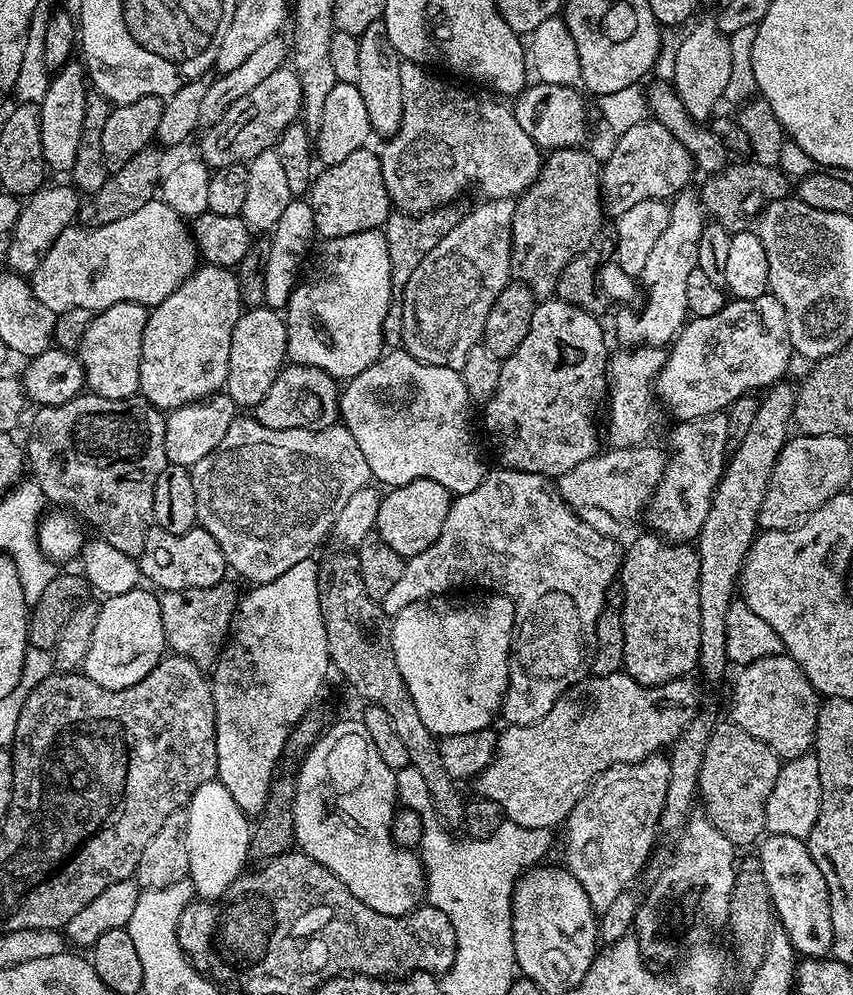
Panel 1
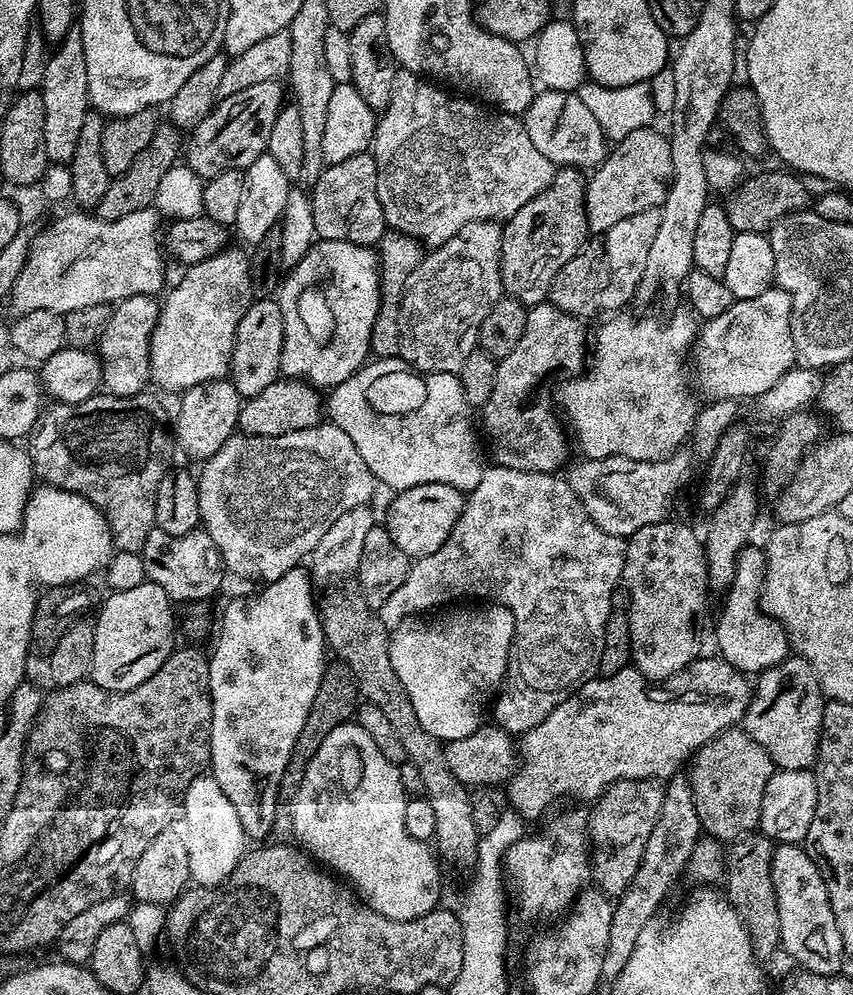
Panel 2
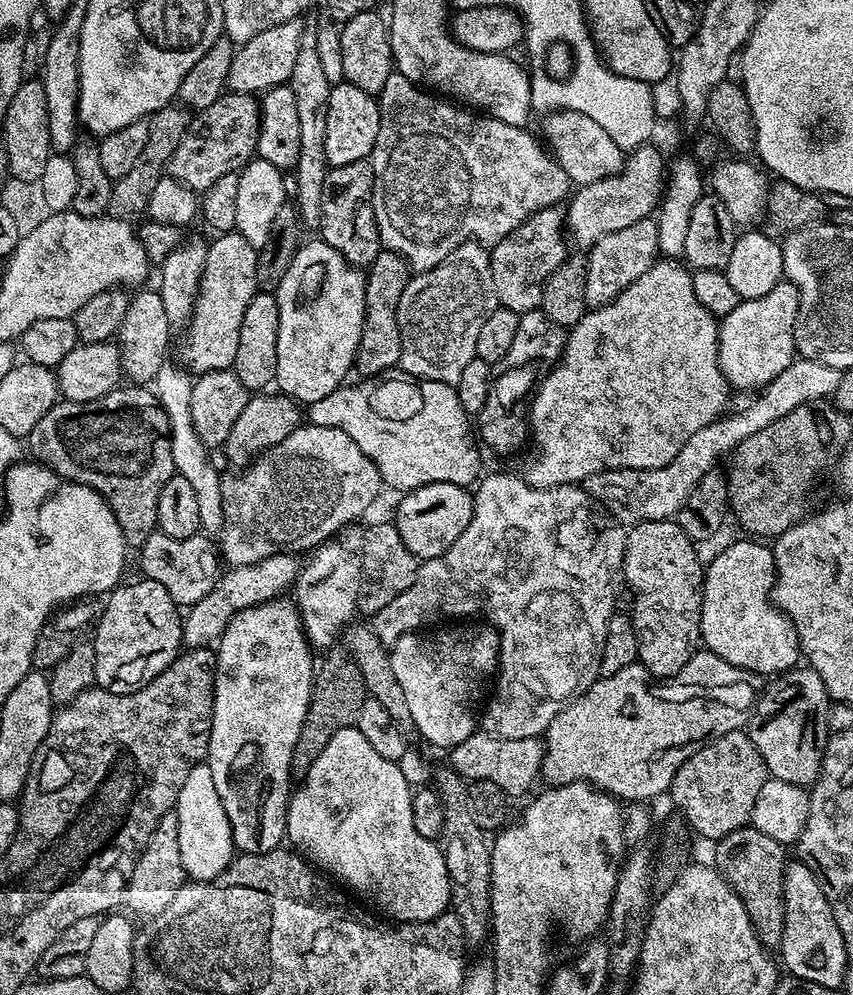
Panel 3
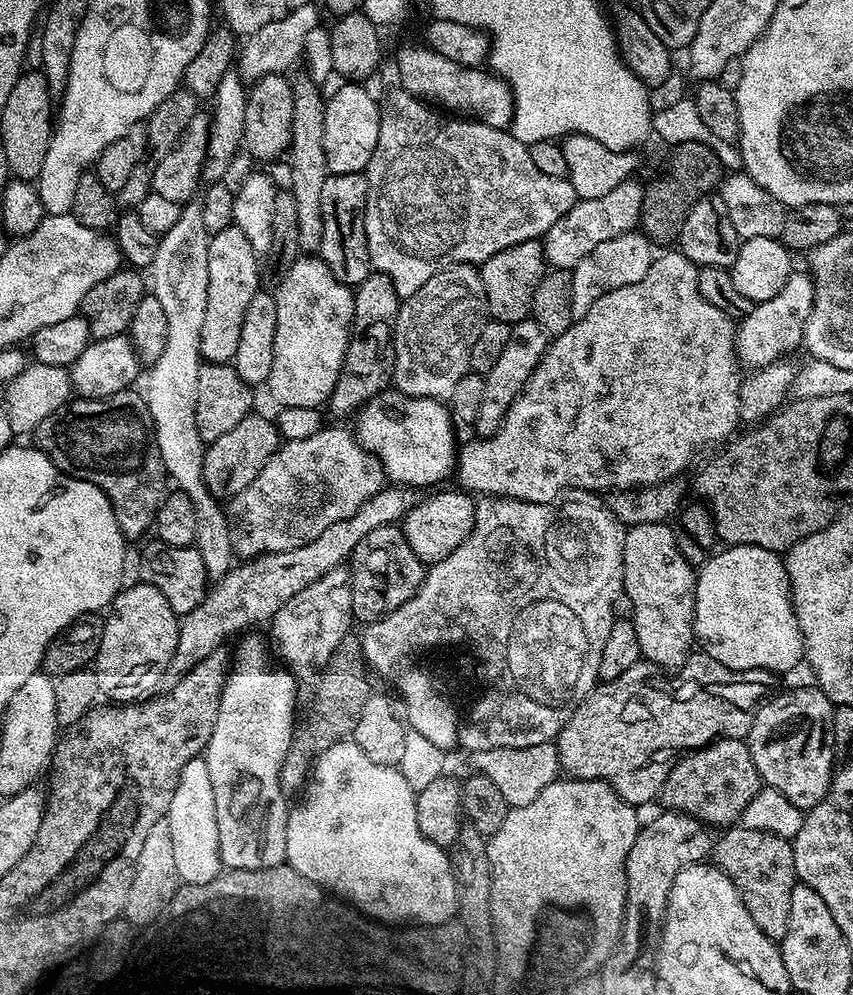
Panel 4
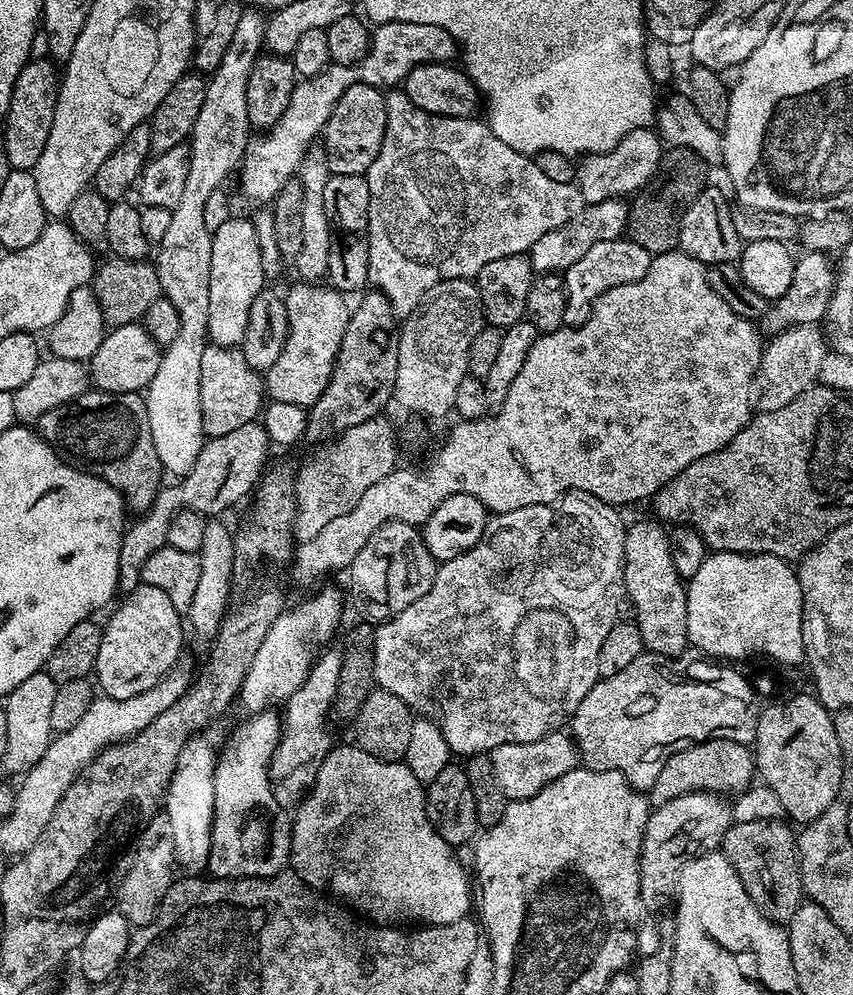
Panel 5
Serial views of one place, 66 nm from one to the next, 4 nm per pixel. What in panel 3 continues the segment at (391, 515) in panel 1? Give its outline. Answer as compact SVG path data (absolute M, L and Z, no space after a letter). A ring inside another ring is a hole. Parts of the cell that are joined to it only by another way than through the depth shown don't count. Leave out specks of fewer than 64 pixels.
M433 482L422 485L412 491L405 491L399 498L400 505L396 508L394 523L402 542L406 542L406 550L414 554L417 561L423 562L430 558L438 558L450 546L466 526L470 526L472 517L473 493L467 487L460 487L450 482Z

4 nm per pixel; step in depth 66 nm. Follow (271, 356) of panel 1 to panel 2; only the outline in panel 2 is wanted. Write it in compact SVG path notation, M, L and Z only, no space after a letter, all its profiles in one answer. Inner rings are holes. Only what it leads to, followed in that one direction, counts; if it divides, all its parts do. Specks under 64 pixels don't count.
M272 298L253 299L251 306L242 314L238 330L234 334L234 350L230 379L242 398L257 396L275 380L281 379L280 359L284 341L284 323L279 303Z

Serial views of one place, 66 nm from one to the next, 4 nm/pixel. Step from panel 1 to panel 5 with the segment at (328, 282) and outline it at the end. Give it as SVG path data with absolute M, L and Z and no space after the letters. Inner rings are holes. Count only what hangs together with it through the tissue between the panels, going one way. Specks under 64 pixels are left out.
M296 282L286 292L286 314L288 315L288 337L278 362L270 366L266 374L266 396L269 401L290 402L305 409L311 408L326 382L330 382L332 367L338 350L342 346L342 334L346 334L350 304L335 288L324 282Z

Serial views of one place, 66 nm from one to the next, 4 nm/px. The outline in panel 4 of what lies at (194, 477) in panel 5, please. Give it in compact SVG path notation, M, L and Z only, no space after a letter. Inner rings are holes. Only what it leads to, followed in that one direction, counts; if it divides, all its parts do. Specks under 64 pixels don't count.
M249 414L234 426L234 430L222 434L222 438L211 441L204 449L204 481L213 496L217 498L231 498L238 495L266 466L266 462L282 443L277 421L264 416Z

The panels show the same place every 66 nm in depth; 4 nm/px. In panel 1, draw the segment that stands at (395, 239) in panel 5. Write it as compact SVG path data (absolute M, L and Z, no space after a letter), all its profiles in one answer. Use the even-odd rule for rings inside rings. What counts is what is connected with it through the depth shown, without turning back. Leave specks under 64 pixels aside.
M404 60L401 63L402 70L402 122L400 128L394 135L387 137L383 141L384 149L379 149L378 155L380 165L382 166L382 178L386 182L386 190L388 196L392 200L393 205L399 211L407 212L410 216L421 216L423 212L433 212L435 208L443 208L456 202L463 192L468 192L472 187L476 187L481 192L484 200L511 200L523 196L524 191L538 178L540 173L540 165L542 163L542 150L530 138L530 134L526 134L526 130L522 130L522 126L518 126L518 118L515 111L511 107L508 108L499 99L483 100L480 96L471 96L468 92L463 92L460 88L455 88L452 84L447 84L444 80L439 80L436 76L431 76L429 69L423 64L416 64L412 60Z

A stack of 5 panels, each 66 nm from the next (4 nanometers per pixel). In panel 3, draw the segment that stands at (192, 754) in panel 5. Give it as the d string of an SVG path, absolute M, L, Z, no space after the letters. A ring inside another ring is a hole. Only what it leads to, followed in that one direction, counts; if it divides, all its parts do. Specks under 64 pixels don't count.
M201 762L191 768L179 791L174 811L185 875L197 883L220 876L232 862L236 851L229 819L222 808L221 798L215 789L214 778L207 763Z

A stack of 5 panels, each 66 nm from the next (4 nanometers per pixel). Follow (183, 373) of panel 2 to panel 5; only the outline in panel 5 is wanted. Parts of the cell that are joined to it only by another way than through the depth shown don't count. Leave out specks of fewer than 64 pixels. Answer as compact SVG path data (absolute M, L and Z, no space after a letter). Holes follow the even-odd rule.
M239 214L228 217L218 230L212 233L210 250L210 322L208 339L223 348L239 348L246 334L246 322L250 318L250 302L266 286L262 270L262 253L258 236L251 219L243 220Z

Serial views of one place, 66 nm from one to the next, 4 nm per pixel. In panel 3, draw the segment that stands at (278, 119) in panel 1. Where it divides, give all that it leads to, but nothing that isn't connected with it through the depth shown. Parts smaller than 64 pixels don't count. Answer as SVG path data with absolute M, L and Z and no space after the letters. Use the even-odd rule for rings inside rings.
M244 90L229 91L214 106L199 109L189 119L186 134L182 134L182 142L178 142L178 150L174 150L168 163L167 175L193 192L203 194L222 174L239 173L256 156L259 129L259 99Z

